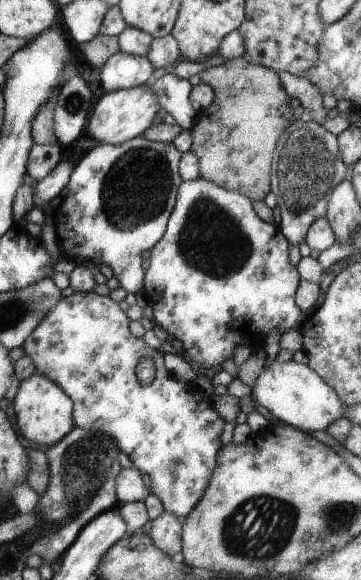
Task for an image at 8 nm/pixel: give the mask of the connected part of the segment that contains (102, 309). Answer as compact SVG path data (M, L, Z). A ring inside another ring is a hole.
M75 291L51 306L39 326L35 326L35 330L24 340L22 347L38 367L38 372L51 378L72 398L76 427L101 430L109 434L117 442L119 450L129 456L133 467L150 476L150 492L161 499L164 510L181 520L187 517L201 500L211 474L215 472L217 452L221 450L219 436L225 420L213 410L209 398L201 398L201 390L193 390L192 383L175 382L169 372L165 372L162 352L157 352L141 337L135 338L129 332L129 318L121 310L119 303L95 291ZM141 358L151 358L155 363L156 377L151 384L145 386L139 384L135 373Z

